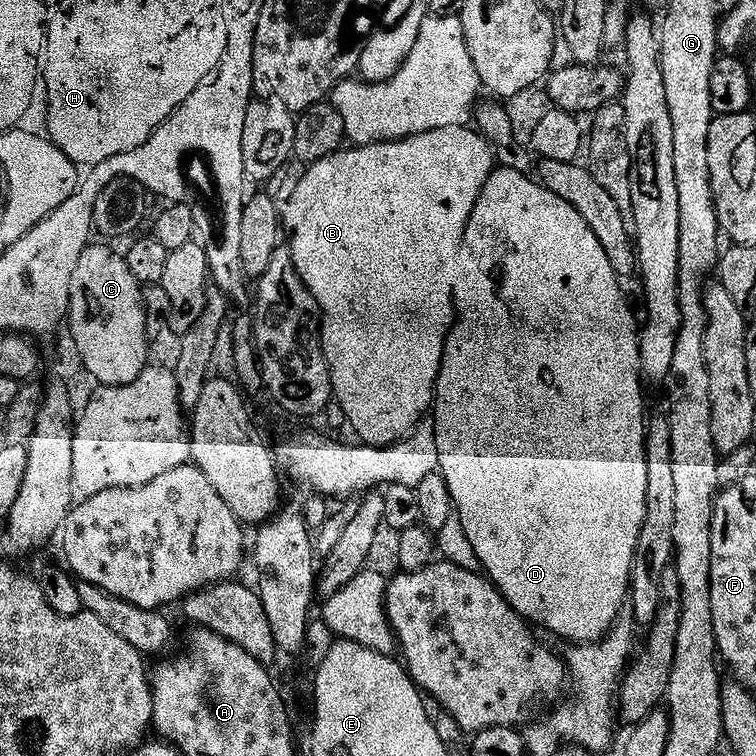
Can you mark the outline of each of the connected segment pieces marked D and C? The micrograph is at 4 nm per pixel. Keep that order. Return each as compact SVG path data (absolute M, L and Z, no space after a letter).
M497 167L470 214L460 247L458 279L452 295L456 300L457 317L446 338L434 393L439 473L444 476L452 495L455 515L460 518L466 536L474 546L474 554L478 554L483 575L495 584L496 589L508 600L509 606L529 625L545 624L554 635L572 640L568 642L573 645L603 641L617 623L620 610L630 596L632 563L638 546L638 534L642 534L646 518L646 415L644 392L640 389L642 328L639 323L636 325L636 316L620 284L621 277L617 276L614 266L610 266L610 258L606 258L602 242L594 238L594 230L586 226L586 218L582 218L582 214L578 214L570 202L546 190L531 175Z
M89 243L78 258L74 282L70 286L70 306L66 324L71 329L84 371L93 376L97 385L106 388L126 386L137 380L149 367L148 331L144 303L145 289L130 274L123 255L104 244Z

